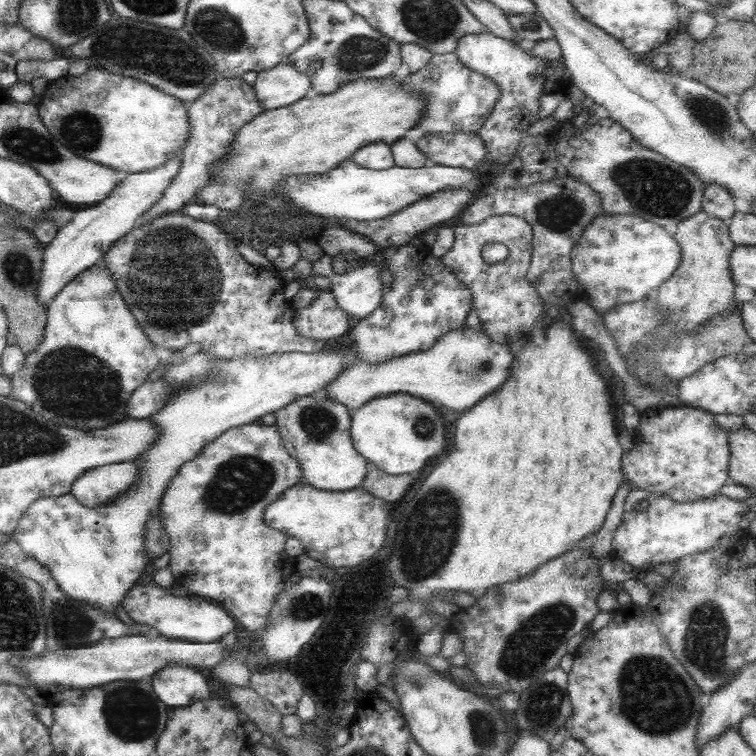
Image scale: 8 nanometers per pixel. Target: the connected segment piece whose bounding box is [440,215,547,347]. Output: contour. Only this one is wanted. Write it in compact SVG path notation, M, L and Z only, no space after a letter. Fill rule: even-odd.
M503 215L490 216L487 220L475 225L455 226L455 237L452 247L446 254L441 256L442 264L452 272L461 284L470 290L472 294L472 309L476 310L478 318L484 331L496 344L506 344L513 347L513 343L531 334L534 322L545 316L546 304L540 300L540 295L533 285L530 285L527 278L528 268L532 256L532 239L534 230L518 216ZM486 244L504 244L509 252L506 260L498 263L488 263L483 259L482 248Z

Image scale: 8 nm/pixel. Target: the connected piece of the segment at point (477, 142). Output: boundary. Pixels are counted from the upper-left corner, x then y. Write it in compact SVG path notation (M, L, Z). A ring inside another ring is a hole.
M475 132L425 133L416 143L428 162L451 168L474 170L487 154L485 143Z

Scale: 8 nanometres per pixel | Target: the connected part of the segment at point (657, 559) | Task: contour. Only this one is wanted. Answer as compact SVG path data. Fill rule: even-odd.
M646 490L630 491L626 497L622 524L614 532L611 556L628 562L632 568L648 569L651 564L675 562L688 555L711 549L722 537L730 537L746 528L744 515L752 510L745 502L730 500L720 494L694 502L674 502L668 495L656 495ZM648 500L646 511L638 512L634 505Z

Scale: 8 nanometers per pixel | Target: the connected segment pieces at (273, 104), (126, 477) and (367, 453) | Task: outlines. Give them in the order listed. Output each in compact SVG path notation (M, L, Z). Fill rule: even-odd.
M284 61L258 72L253 89L262 108L273 111L311 95L312 80Z
M135 461L102 465L80 475L70 493L88 508L102 507L128 491L138 477Z
M394 394L366 402L351 412L350 436L358 454L378 466L386 474L412 474L442 452L444 448L444 420L430 403L409 394Z

